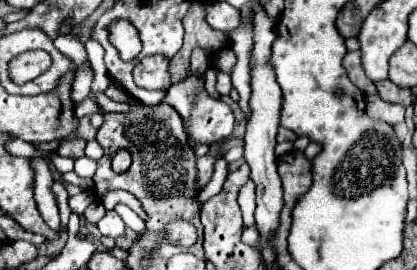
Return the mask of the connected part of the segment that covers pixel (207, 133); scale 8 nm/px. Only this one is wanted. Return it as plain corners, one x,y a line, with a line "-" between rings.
206,90
196,96
190,132
198,144
211,145
225,140
232,134
234,122
234,114
228,104
210,98

